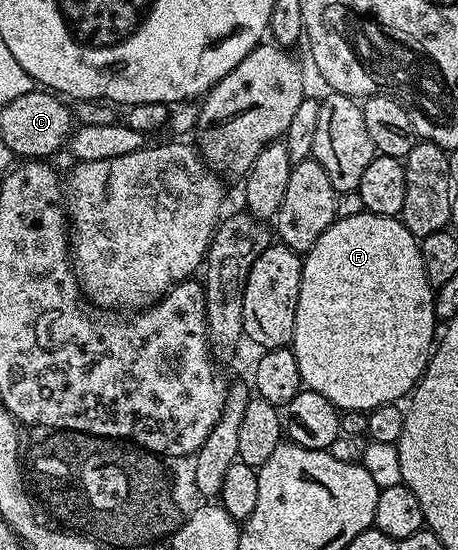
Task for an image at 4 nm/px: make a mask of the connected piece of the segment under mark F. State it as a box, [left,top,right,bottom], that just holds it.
[290,212,438,414]

